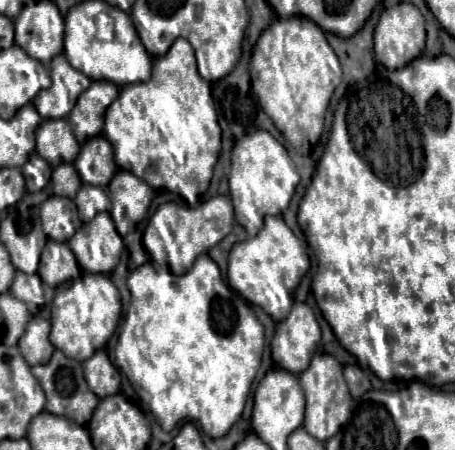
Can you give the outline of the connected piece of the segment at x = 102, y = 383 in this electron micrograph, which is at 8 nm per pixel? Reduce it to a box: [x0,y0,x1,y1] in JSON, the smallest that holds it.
[82,350,120,398]

